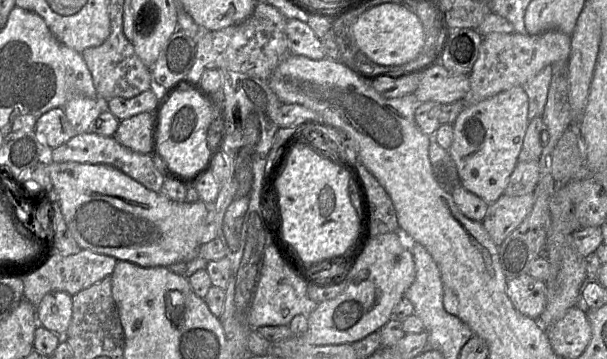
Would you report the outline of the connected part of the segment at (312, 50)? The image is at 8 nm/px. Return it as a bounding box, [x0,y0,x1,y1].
[286,19,326,60]

